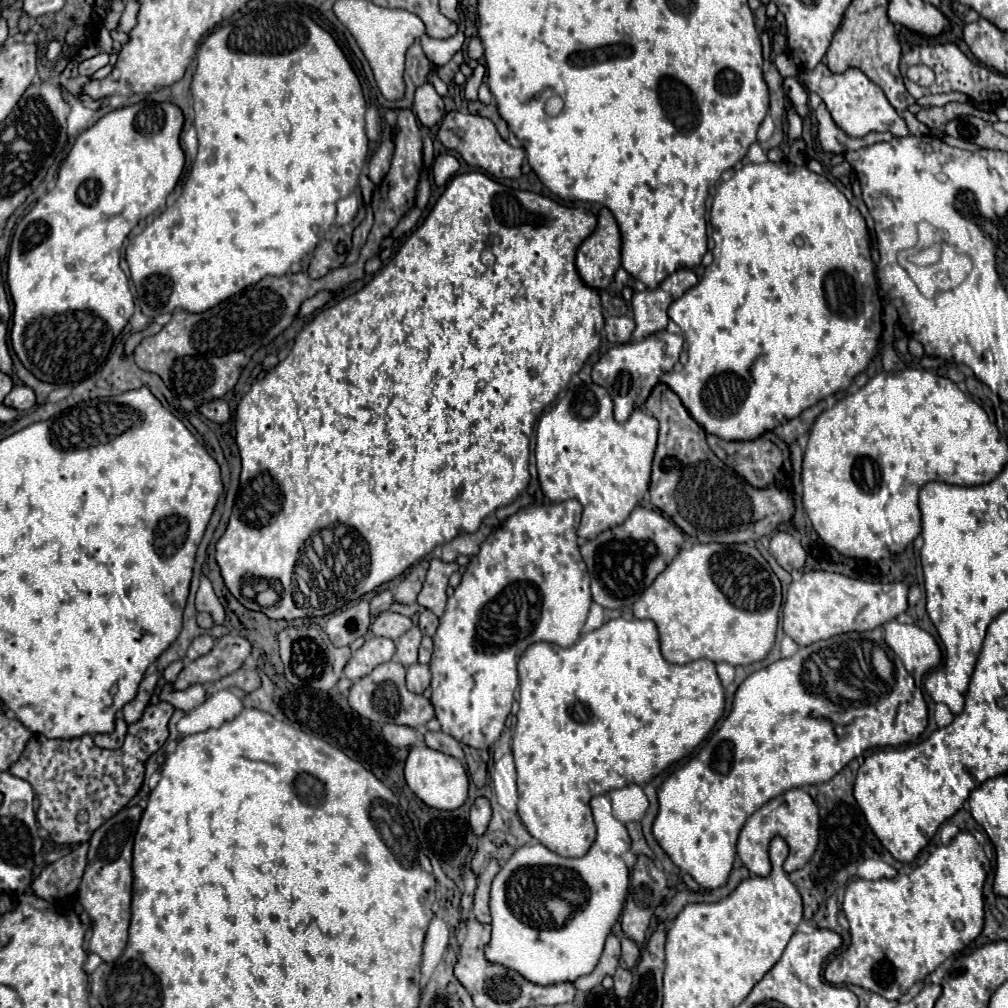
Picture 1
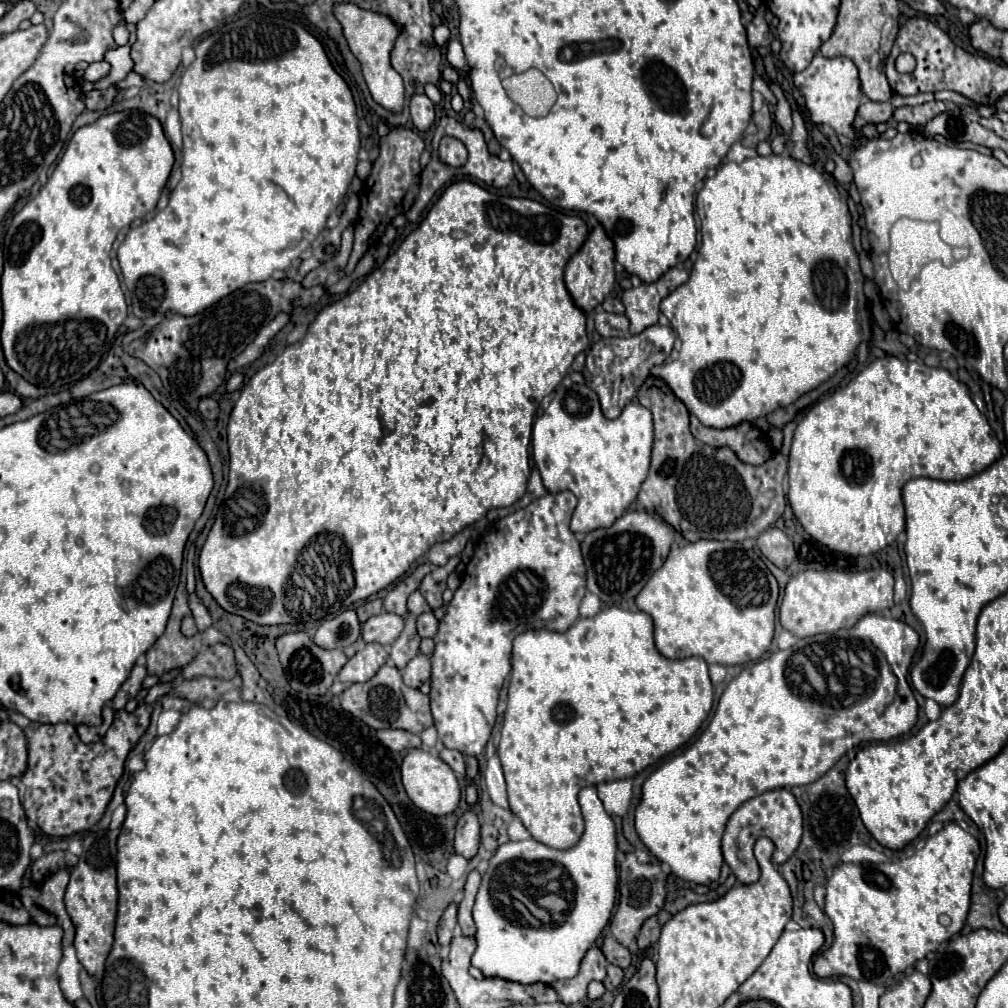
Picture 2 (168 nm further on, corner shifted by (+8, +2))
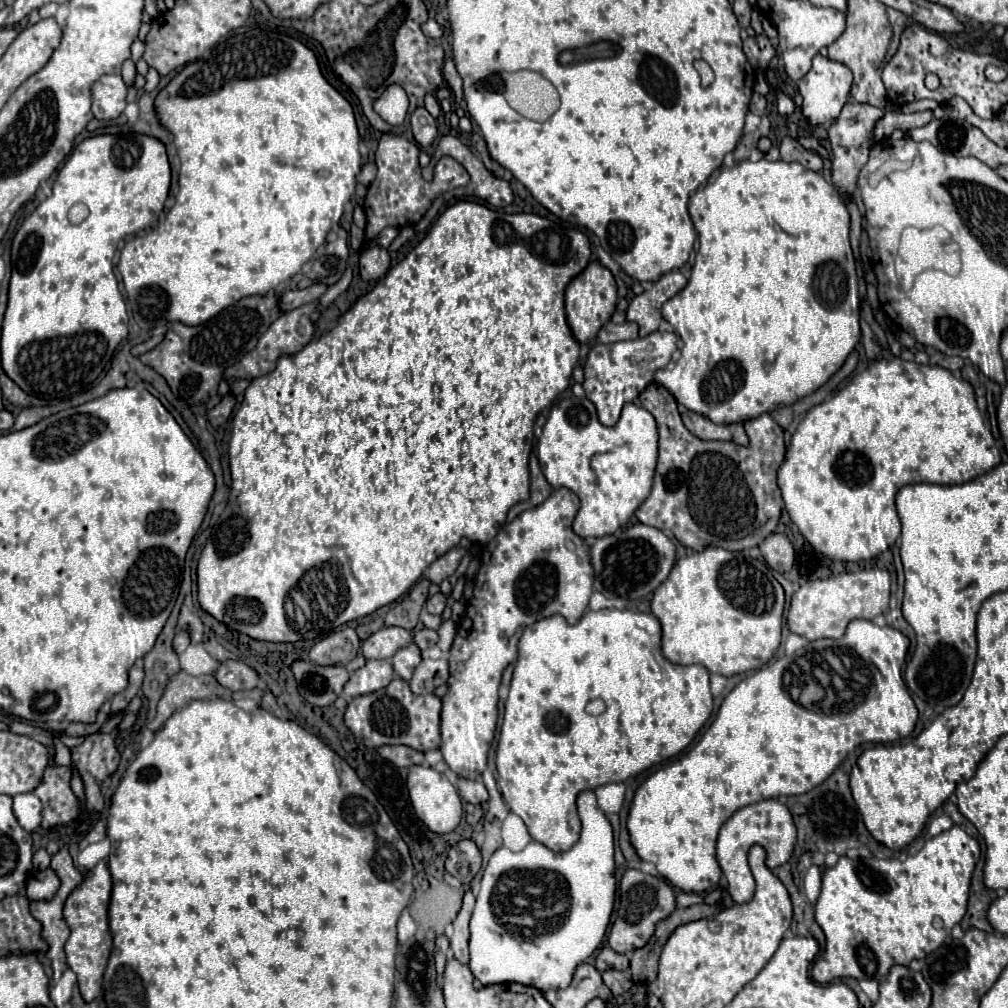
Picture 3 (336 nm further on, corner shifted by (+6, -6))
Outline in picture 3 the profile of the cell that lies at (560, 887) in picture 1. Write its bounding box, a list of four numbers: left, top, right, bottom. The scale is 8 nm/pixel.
[470,791,618,991]

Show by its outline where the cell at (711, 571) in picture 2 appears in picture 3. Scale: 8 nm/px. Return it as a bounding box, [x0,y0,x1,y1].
[650,547,784,677]

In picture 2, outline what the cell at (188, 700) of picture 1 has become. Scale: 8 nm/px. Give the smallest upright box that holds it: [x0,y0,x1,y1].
[144,685,170,705]

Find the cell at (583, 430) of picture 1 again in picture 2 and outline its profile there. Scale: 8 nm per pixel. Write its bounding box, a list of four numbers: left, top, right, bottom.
[532,385,652,533]

